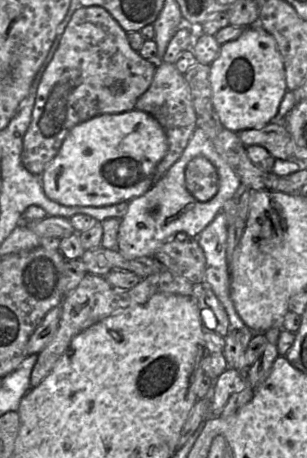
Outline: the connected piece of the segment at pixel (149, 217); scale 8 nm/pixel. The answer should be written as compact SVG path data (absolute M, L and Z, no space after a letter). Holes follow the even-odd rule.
M196 127L181 157L157 180L152 188L128 203L126 214L120 219L117 250L127 259L153 257L155 252L178 233L196 237L222 211L224 203L233 198L241 181L231 167L217 153L200 127ZM197 156L207 158L216 168L219 177L217 194L209 201L197 201L187 190L185 168Z

